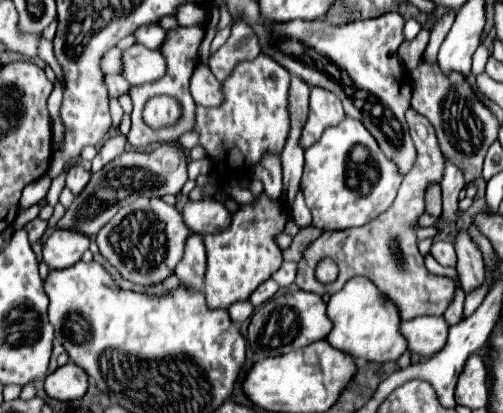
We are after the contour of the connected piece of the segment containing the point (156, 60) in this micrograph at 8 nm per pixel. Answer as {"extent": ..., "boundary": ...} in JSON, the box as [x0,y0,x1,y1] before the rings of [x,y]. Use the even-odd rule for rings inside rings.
{"extent":[123,44,167,86],"boundary":[[[135,44],[123,52],[123,76],[133,86],[155,82],[165,74],[167,68],[161,52],[153,52],[141,44]]]}

